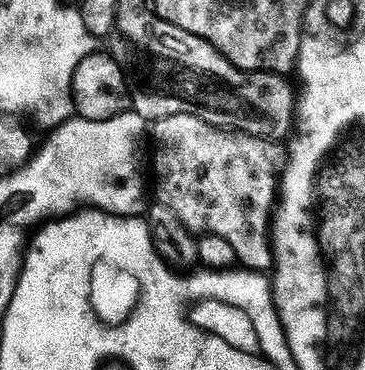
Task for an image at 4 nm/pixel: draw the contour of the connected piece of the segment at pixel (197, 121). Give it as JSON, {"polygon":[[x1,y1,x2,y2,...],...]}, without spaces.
{"polygon":[[178,114,177,116,165,116,164,118,156,118,153,122,153,138,155,134,155,195,154,197,161,204,165,204,165,208,170,208,177,216,177,220,181,220,181,224,185,224,188,230,196,235,216,234,221,236,233,248,235,253,234,261,240,267,256,272,267,272,273,266,273,211,277,206,277,191,281,186,281,175,284,173,285,167,289,162,289,154,286,149,283,150,278,141,270,138,258,138,252,134,239,130,222,130,219,126,214,126,214,121,208,120,206,117,197,114]]}

